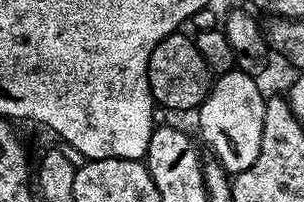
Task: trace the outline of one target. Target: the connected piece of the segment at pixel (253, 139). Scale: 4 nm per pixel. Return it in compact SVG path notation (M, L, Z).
M233 68L223 73L211 84L210 93L204 103L196 110L198 129L211 149L213 160L221 163L226 172L237 175L248 171L252 163L256 163L256 155L260 155L260 139L264 135L264 111L266 97L259 82Z

